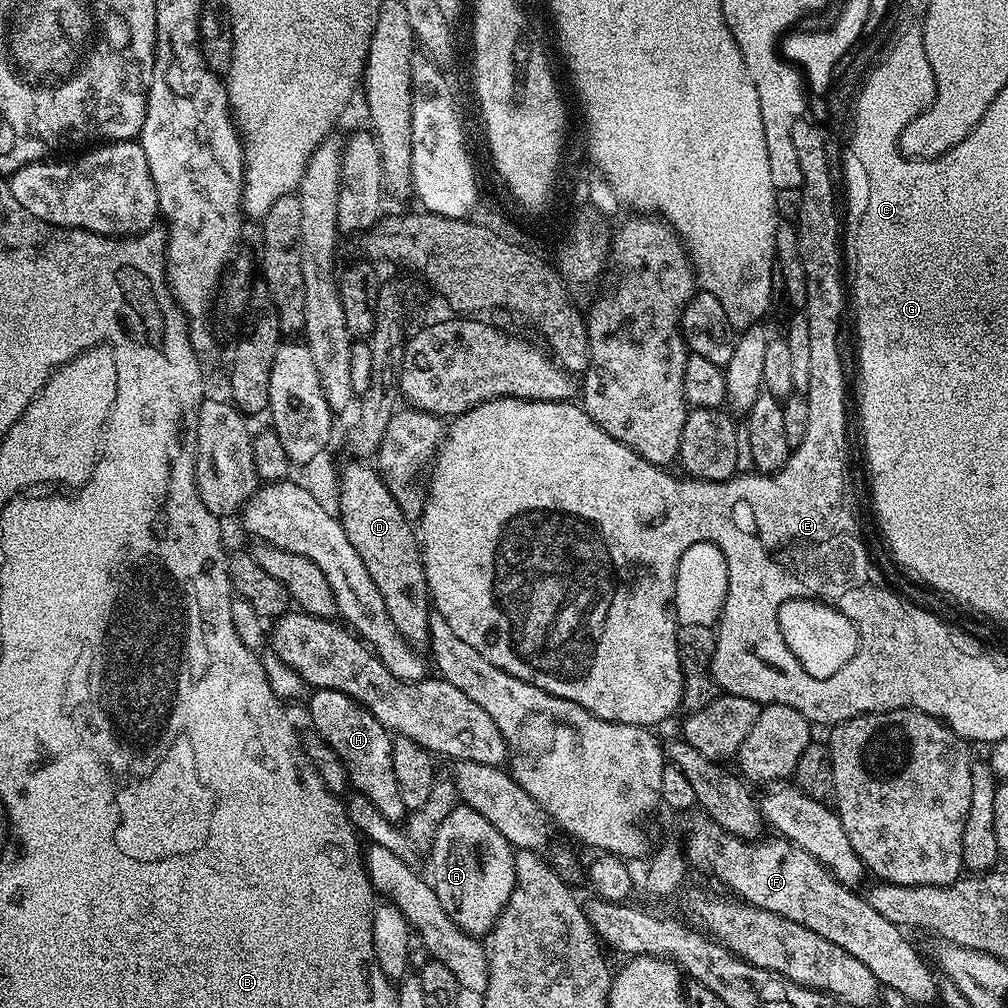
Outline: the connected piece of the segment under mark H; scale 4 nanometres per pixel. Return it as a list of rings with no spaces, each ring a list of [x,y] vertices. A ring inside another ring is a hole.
[[[315,689],[308,700],[308,716],[312,719],[311,731],[334,746],[334,754],[344,763],[349,785],[361,792],[391,824],[400,824],[405,819],[406,809],[398,782],[394,778],[394,758],[392,757],[393,733],[374,718],[366,708],[354,698],[338,690]]]

